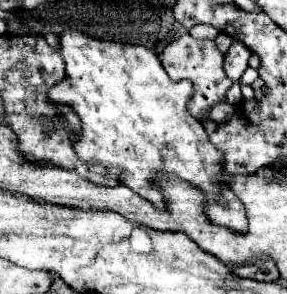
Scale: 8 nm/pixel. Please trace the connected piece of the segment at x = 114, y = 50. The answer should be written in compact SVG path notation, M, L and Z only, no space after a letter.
M66 29L60 35L60 47L58 47L64 63L66 63L66 77L52 85L48 89L48 99L56 105L68 105L76 111L76 115L82 121L80 131L72 133L74 135L74 151L82 161L94 161L98 163L98 171L106 173L108 167L118 167L120 169L120 181L130 187L134 193L142 195L150 203L154 203L158 209L164 209L164 199L162 193L150 183L154 179L154 173L176 173L180 179L194 183L200 187L208 201L206 201L206 215L210 217L212 223L230 227L234 231L246 231L248 229L248 219L244 213L244 205L238 201L238 197L230 191L224 189L224 199L228 201L226 207L216 205L216 197L220 191L220 177L222 177L222 153L214 149L210 143L202 123L194 119L186 107L190 101L194 87L190 81L172 81L166 77L166 71L162 69L158 57L154 51L142 45L128 45L128 43L118 43L118 41L102 41L96 37L90 37L82 33L80 29Z

